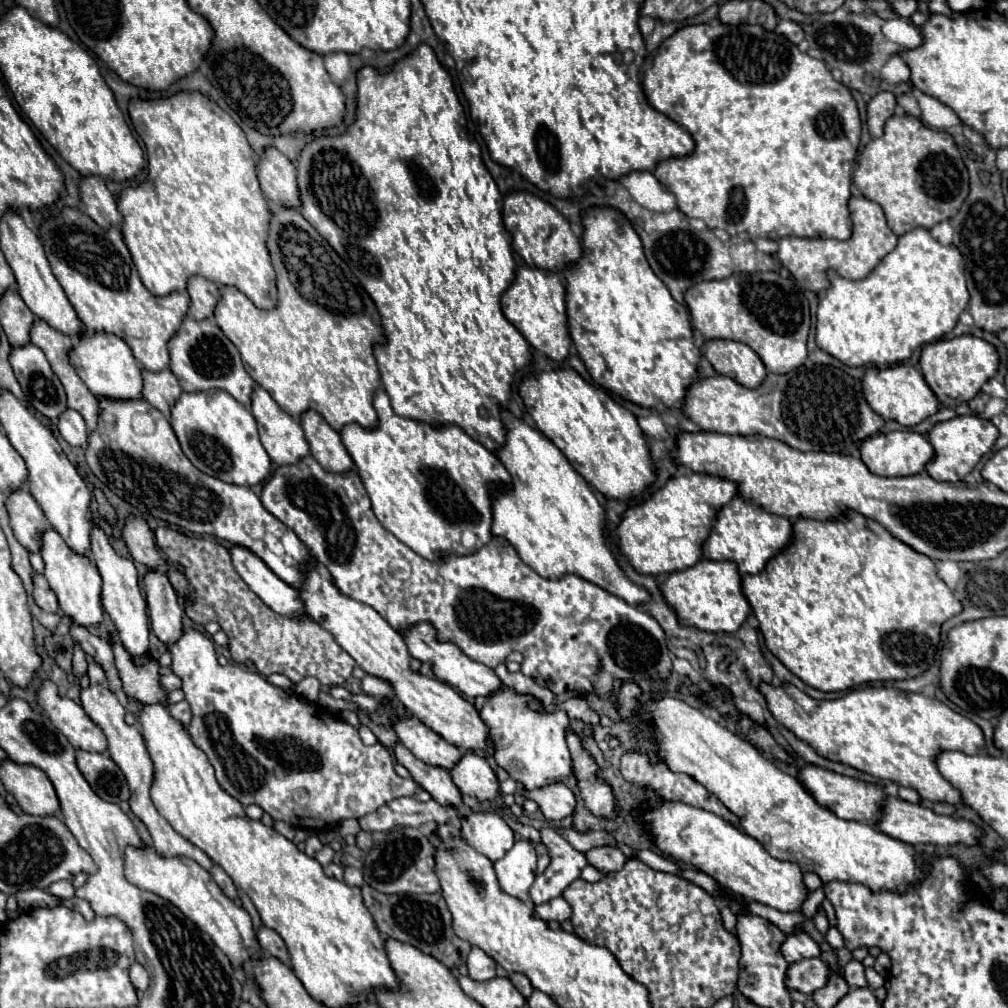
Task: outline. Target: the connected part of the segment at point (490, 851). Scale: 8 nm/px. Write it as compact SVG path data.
M470 813L462 819L462 839L492 863L504 857L514 845L514 831L498 813Z

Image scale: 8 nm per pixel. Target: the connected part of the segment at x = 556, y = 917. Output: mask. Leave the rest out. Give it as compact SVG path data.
M556 897L556 899L540 903L540 905L534 905L534 917L542 919L542 921L558 921L558 923L562 923L570 915L572 915L572 909L562 897Z

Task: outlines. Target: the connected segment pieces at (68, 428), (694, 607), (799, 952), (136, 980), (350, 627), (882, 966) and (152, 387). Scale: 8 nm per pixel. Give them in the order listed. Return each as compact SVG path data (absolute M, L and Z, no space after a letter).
M66 409L58 419L58 431L60 435L72 445L72 447L86 447L88 445L88 429L80 413Z
M702 559L694 567L670 573L662 583L662 593L666 601L676 609L676 613L680 613L680 617L688 621L688 625L696 625L698 629L712 633L732 633L740 629L750 613L750 603L742 593L742 579L734 561Z
M800 933L800 935L788 935L786 943L782 945L782 953L784 959L788 963L796 963L802 959L810 959L810 957L820 957L820 945L816 941L810 939L808 933Z
M132 963L130 981L132 981L134 989L138 989L138 991L144 991L148 987L148 973L146 973L146 969L140 963Z
M312 569L308 573L304 589L300 589L300 597L306 603L306 609L312 619L336 637L338 645L350 653L358 667L378 679L388 681L394 689L394 697L424 725L428 725L432 731L436 731L440 737L444 737L448 743L456 745L462 751L484 751L486 747L492 747L488 725L484 725L474 705L468 703L444 681L412 671L412 657L408 653L404 637L400 637L372 607L360 605L360 601L344 597L344 593L340 593L340 589L318 569Z
M880 953L876 959L873 968L882 976L887 977L891 968L891 960L886 953Z
M164 369L160 373L142 371L142 375L144 375L144 399L170 417L170 409L182 395L176 377L172 375L170 369Z

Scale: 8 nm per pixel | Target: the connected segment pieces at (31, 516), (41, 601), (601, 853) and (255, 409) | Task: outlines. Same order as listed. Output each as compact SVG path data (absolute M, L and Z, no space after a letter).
M16 491L8 497L10 525L22 547L40 553L40 537L46 531L44 511L28 491Z
M40 573L34 575L34 601L36 601L36 605L42 611L48 611L48 613L56 613L58 611L56 593L52 593L46 577L40 575Z
M596 847L596 849L590 849L586 853L586 859L588 859L590 865L594 865L602 873L620 871L624 867L624 863L626 863L626 857L622 855L622 851L618 851L614 847Z
M262 387L254 389L254 393L252 393L252 415L258 421L260 441L276 465L296 465L302 457L310 455L310 445L304 439L300 421L296 421L284 409L280 409L280 405L276 405L272 395L268 391L264 391Z

